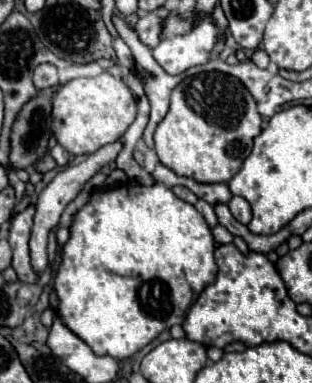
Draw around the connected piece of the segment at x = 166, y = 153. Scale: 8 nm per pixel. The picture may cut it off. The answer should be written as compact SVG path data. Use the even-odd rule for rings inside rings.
M201 72L187 76L173 88L169 112L155 130L155 152L159 162L179 176L189 176L197 182L229 182L251 154L253 138L257 134L261 134L261 116L257 112L257 102L245 84L223 72Z

